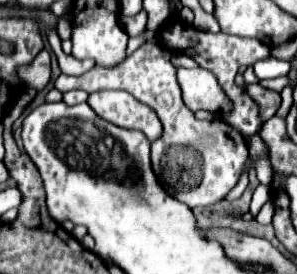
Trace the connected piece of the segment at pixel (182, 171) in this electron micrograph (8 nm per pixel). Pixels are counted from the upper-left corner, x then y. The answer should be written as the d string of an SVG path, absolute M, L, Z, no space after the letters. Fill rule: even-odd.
M143 44L139 46L123 64L115 68L93 68L83 76L67 76L61 74L55 82L59 92L67 90L85 90L85 92L99 92L99 90L125 90L135 96L139 102L147 104L159 116L163 124L161 140L151 144L151 166L153 172L175 200L181 200L189 208L197 206L211 206L225 198L231 188L237 184L247 152L247 140L225 122L203 122L193 116L193 112L183 104L179 84L175 78L175 66L171 64L171 52L159 44ZM169 146L185 146L193 148L195 154L185 154L185 148L169 148Z

